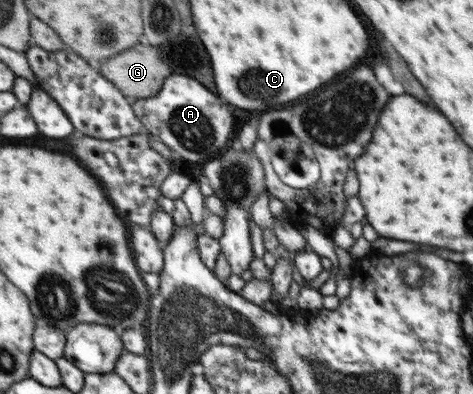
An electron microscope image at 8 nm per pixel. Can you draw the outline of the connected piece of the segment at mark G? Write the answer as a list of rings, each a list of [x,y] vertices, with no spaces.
[[[133,46],[100,63],[101,74],[130,100],[157,95],[171,74],[155,46]]]

